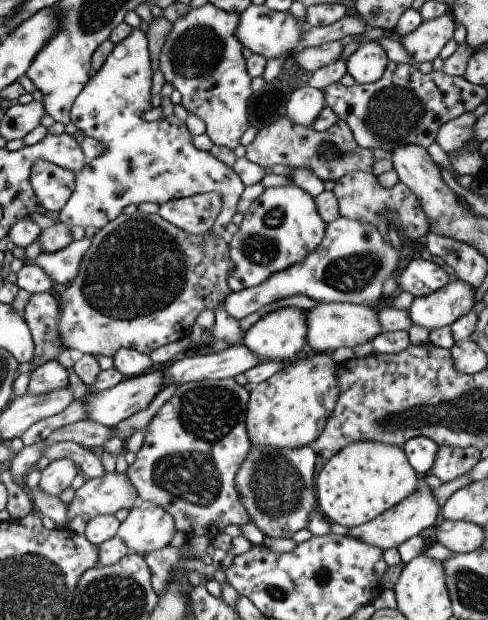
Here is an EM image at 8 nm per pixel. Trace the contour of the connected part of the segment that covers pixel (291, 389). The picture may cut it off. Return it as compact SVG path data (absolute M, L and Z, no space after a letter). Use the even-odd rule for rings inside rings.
M312 352L308 357L299 357L286 362L285 367L261 381L248 393L244 416L246 435L250 446L296 449L313 446L332 412L338 397L336 368L339 363L331 359L331 354Z

